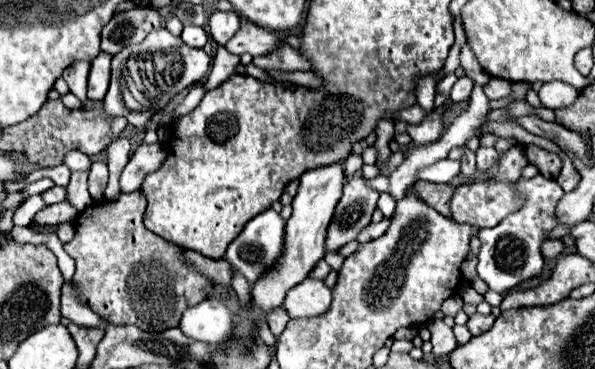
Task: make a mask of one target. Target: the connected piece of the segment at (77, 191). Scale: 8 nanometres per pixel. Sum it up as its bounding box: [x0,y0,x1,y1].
[67,170,91,210]

